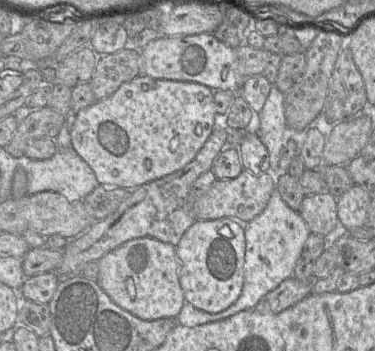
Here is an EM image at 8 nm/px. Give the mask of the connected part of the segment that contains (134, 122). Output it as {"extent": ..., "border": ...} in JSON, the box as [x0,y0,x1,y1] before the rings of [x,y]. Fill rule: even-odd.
{"extent":[71,74,219,190],"border":[[[140,74],[122,83],[111,96],[73,115],[71,146],[91,167],[101,186],[133,190],[182,169],[195,158],[219,125],[213,94],[212,89],[197,82],[155,79]]]}

